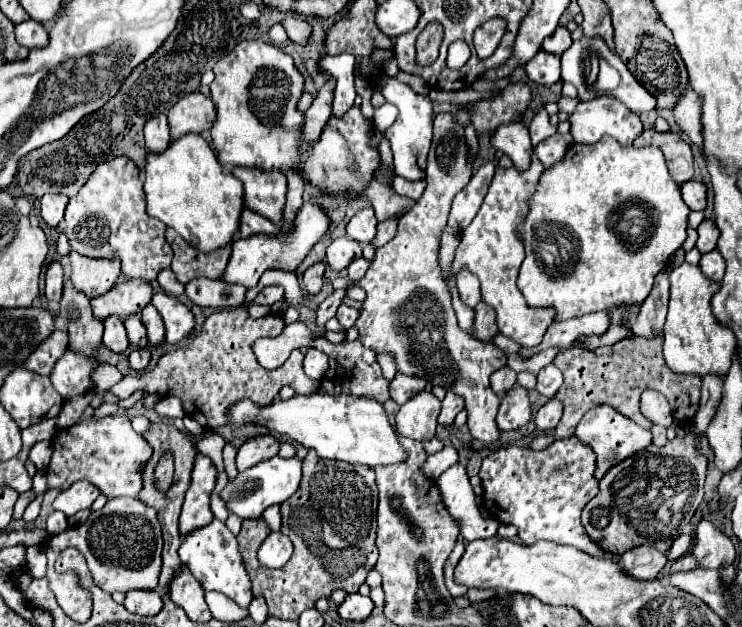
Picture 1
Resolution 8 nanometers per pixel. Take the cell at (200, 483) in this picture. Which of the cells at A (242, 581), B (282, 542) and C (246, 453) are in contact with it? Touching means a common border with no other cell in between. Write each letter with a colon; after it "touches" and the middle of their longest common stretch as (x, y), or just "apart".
A: touches (197, 528)
B: apart
C: apart

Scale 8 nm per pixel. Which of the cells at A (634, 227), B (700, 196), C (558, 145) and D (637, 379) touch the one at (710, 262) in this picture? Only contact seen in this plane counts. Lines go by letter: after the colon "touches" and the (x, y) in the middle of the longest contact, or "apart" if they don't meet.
A: apart
B: apart
C: apart
D: apart

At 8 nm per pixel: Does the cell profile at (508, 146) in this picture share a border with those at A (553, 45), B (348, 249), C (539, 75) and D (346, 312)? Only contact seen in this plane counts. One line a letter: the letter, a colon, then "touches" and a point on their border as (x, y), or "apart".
A: apart
B: apart
C: apart
D: apart

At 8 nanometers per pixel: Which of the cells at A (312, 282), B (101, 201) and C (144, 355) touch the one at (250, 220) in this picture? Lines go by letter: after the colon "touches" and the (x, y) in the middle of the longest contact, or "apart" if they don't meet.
A: apart
B: apart
C: apart

